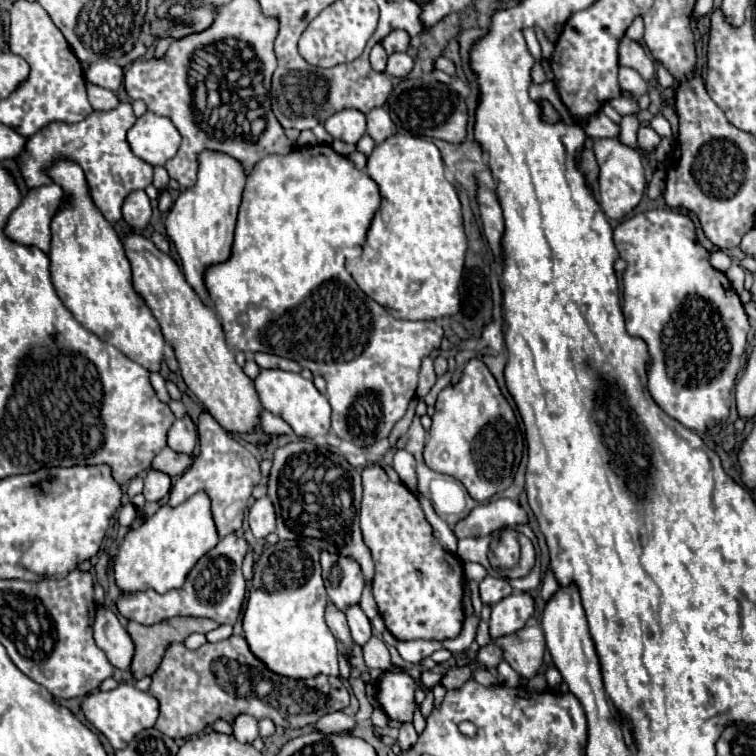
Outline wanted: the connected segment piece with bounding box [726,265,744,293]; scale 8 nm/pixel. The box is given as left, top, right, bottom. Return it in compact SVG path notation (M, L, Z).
M734 265L732 269L728 269L726 271L726 275L730 277L730 281L736 285L736 291L740 293L744 287L742 287L742 283L744 283L744 269L740 269L738 265Z

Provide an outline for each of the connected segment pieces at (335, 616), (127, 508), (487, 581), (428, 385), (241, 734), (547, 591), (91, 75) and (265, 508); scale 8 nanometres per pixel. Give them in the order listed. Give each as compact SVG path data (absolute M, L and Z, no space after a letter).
M328 601L328 605L326 605L326 625L330 627L332 635L344 643L344 647L350 647L352 637L350 637L350 629L346 623L346 615L340 613L340 609L336 609L336 605L332 605L332 601Z
M132 503L122 505L120 511L118 511L118 523L124 525L124 527L130 527L134 519L136 519L136 507Z
M486 575L480 583L480 597L482 597L482 603L488 603L488 605L494 605L498 603L500 599L508 597L514 589L510 587L510 583L502 577L492 577L492 575Z
M424 357L422 367L420 367L420 381L418 381L416 395L426 397L426 393L432 389L434 383L436 383L436 373L434 373L434 367L432 367L432 359Z
M246 714L236 717L233 727L233 736L240 743L253 743L254 739L259 736L258 721Z
M548 567L548 571L546 571L546 577L544 577L544 581L542 581L542 597L544 597L544 601L548 601L552 595L554 595L554 591L558 589L558 581L556 581L556 577L554 577L554 573L552 573L552 569Z
M98 61L90 65L90 69L86 71L86 79L94 85L116 91L124 81L124 69L110 61Z
M262 497L254 501L254 505L250 507L248 523L250 523L254 537L258 539L276 531L276 513L274 513L274 505L270 497Z

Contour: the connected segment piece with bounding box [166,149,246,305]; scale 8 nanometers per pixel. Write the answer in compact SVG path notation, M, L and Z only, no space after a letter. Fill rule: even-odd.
M204 149L198 155L196 183L178 195L178 199L174 201L166 217L166 235L170 237L170 241L174 243L178 251L186 281L208 305L212 303L208 301L208 291L204 287L202 277L204 277L206 267L214 263L222 263L230 257L234 225L236 225L236 215L238 215L238 205L242 199L244 183L246 183L246 173L240 161L236 161L228 153Z

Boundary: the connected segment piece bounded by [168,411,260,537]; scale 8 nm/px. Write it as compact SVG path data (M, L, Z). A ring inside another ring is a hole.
M202 411L196 423L198 429L198 441L200 451L194 459L194 463L184 471L184 475L178 477L178 483L170 489L170 505L180 505L196 491L206 491L212 499L212 515L218 527L218 535L226 537L230 533L236 533L242 527L246 501L252 495L252 489L260 483L260 465L256 457L244 449L238 441L234 441L208 411Z

